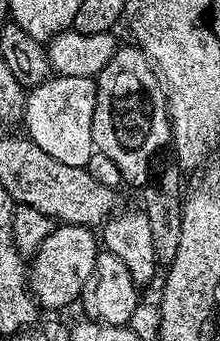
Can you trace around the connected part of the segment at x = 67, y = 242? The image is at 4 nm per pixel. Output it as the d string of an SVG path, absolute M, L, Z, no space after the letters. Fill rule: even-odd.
M58 223L53 232L41 241L36 252L32 253L28 265L29 285L34 299L42 309L65 308L81 295L99 251L99 240L93 228L84 228L78 224Z

